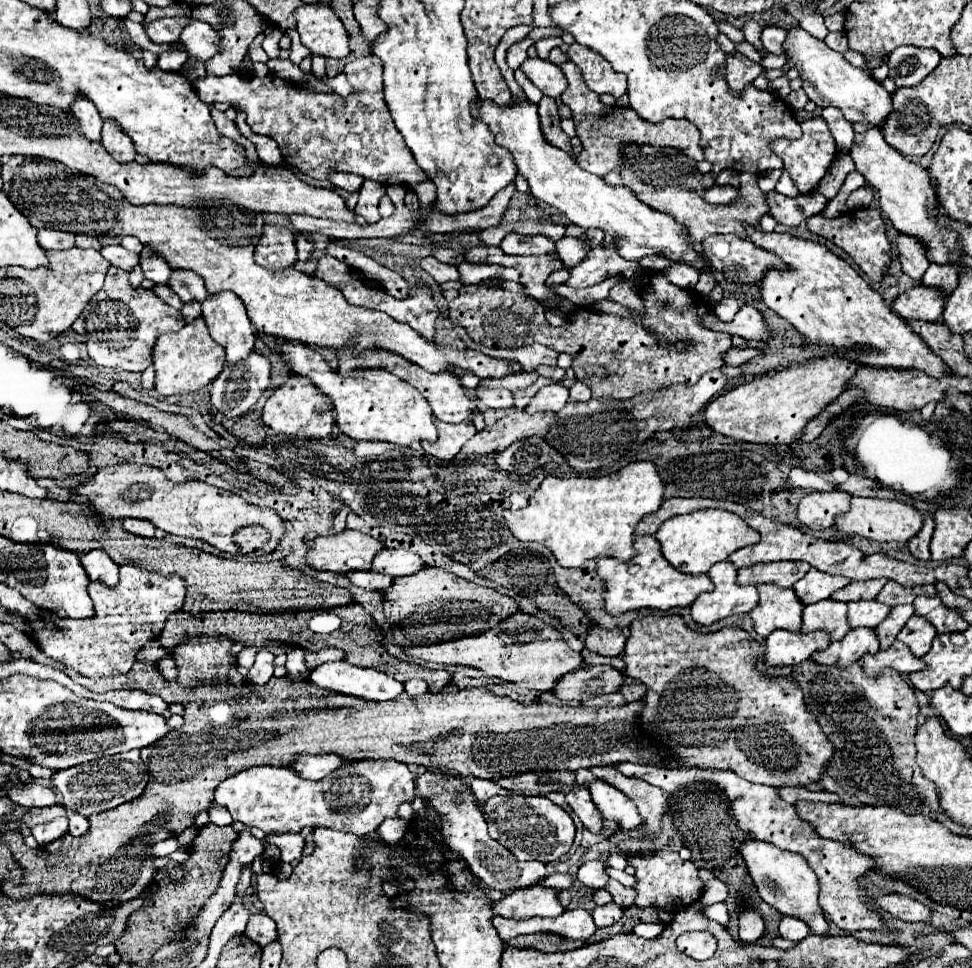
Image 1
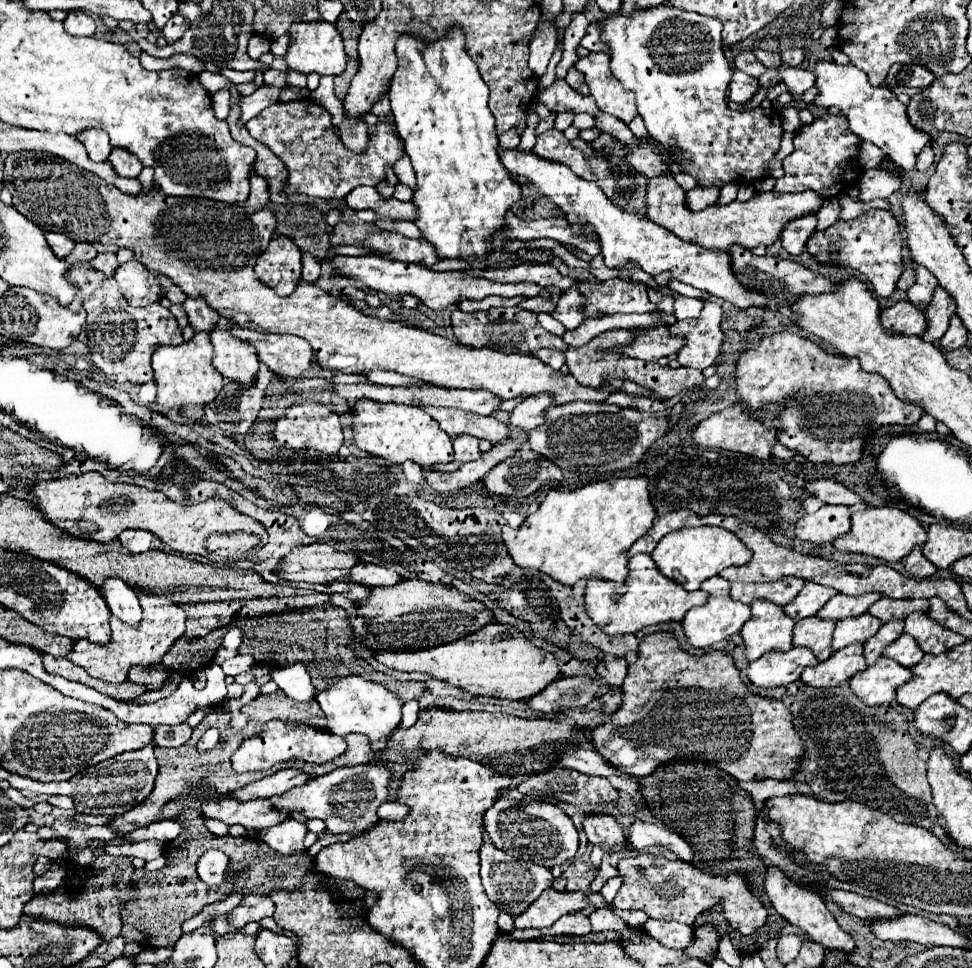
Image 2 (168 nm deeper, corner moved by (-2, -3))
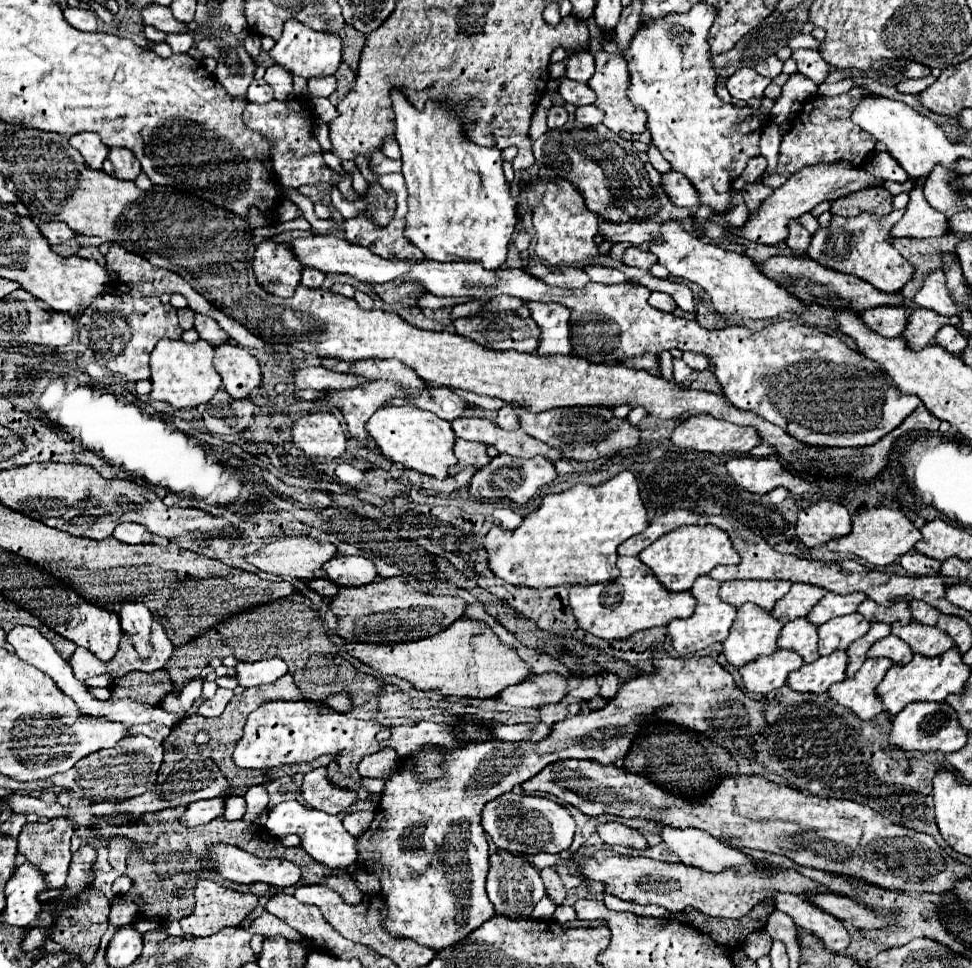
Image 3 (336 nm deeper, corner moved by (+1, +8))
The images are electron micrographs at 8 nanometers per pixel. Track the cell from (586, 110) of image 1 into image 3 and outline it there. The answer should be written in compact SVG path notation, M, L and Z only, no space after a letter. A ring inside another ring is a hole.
M577 53L567 61L567 79L587 83L595 71L595 61L591 53Z

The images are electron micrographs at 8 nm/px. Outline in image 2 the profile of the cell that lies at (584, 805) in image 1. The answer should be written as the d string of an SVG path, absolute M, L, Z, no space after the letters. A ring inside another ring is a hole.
M608 814L586 816L584 818L584 832L586 832L590 844L594 844L598 848L592 856L592 864L596 868L600 866L600 856L604 856L606 852L622 852L622 850L630 848L622 826ZM612 846L614 846L614 850L608 850Z

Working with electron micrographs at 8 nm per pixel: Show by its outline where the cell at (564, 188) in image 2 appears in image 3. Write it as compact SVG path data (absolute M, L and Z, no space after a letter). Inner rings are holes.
M667 221L661 225L661 231L651 239L649 251L659 257L659 263L667 267L671 275L703 287L713 299L717 313L737 313L751 319L773 319L789 311L797 315L803 311L801 301L779 285L773 285L773 281L767 279L749 257L737 251L725 251L723 247L713 245L703 237L691 235L677 221Z

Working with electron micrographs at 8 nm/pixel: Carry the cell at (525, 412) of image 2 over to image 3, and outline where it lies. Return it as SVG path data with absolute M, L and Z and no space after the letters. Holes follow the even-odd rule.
M503 405L499 409L499 417L495 419L499 427L503 429L519 429L519 421L517 421L517 407L519 405Z

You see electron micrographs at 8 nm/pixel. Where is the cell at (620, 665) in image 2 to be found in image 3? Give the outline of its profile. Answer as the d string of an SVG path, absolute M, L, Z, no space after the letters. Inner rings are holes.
M597 673L597 683L601 687L601 697L613 699L613 695L619 689L619 677L615 673Z

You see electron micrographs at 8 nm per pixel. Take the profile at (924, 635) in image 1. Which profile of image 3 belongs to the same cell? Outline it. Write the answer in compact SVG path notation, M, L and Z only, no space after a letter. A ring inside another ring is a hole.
M885 637L885 639L879 639L867 653L869 657L889 657L893 659L895 663L899 665L905 665L911 661L913 657L913 651L909 649L909 645L905 645L905 641L901 641L899 637Z

